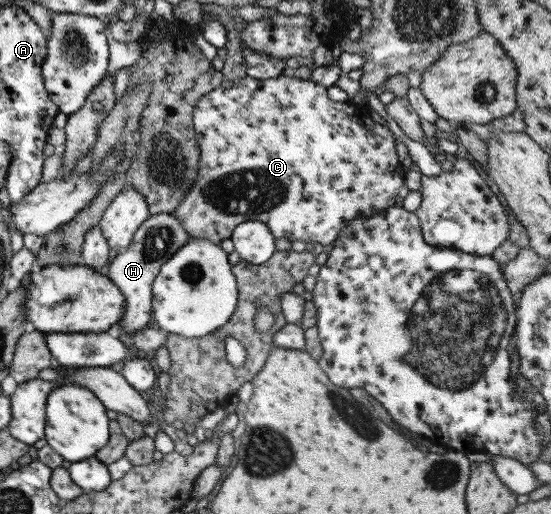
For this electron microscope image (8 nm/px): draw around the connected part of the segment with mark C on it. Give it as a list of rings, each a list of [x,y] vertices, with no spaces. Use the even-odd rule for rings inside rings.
[[[281,75],[278,78],[258,80],[250,77],[241,80],[224,79],[221,86],[201,97],[193,111],[193,128],[199,139],[200,154],[198,177],[182,203],[172,213],[183,224],[183,228],[194,238],[204,238],[213,244],[220,244],[225,238],[230,238],[233,229],[243,222],[255,219],[264,222],[273,236],[288,238],[290,241],[319,242],[327,245],[337,240],[338,234],[353,220],[367,218],[377,211],[393,207],[395,196],[405,182],[406,171],[401,167],[396,154],[393,132],[386,125],[381,125],[371,119],[371,108],[363,102],[335,102],[328,97],[328,90],[311,80],[300,80]]]

